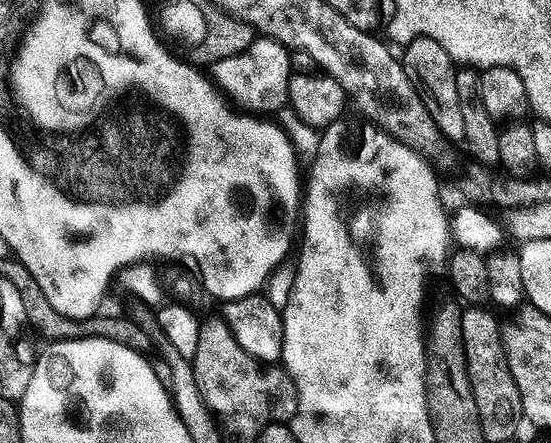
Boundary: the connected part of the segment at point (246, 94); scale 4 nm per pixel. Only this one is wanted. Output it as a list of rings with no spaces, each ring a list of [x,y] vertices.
[[[255,37],[253,44],[236,56],[213,63],[212,78],[231,99],[250,112],[273,115],[273,110],[286,110],[290,100],[291,51],[281,46],[275,38]]]

